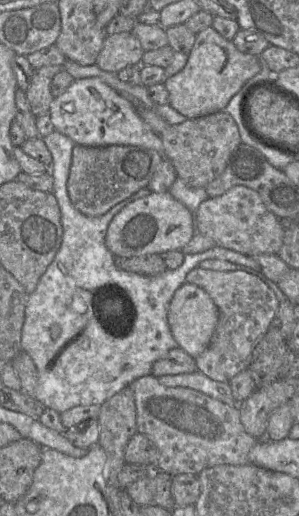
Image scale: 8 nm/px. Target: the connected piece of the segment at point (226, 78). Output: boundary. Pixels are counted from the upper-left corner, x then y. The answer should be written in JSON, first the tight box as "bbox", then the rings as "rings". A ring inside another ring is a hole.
{"bbox":[164,26,261,119],"rings":[[[212,26],[196,34],[196,40],[185,67],[164,81],[169,92],[169,105],[188,119],[223,111],[231,98],[261,70],[259,56],[240,52],[232,41],[221,36]]]}

